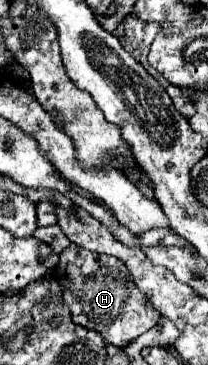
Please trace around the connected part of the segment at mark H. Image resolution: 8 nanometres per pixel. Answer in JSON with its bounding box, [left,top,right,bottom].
[54,244,160,346]

